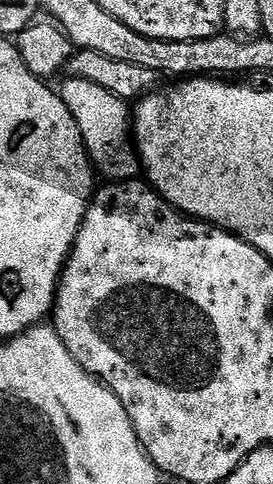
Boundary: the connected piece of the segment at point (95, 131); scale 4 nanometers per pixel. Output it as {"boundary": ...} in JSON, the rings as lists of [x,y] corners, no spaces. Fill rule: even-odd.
{"boundary":[[[68,77],[64,89],[59,90],[60,98],[74,115],[78,123],[88,160],[97,174],[105,173],[105,178],[116,181],[134,181],[141,176],[142,166],[130,132],[130,109],[110,91],[98,87],[98,83],[86,83],[86,79]]]}

